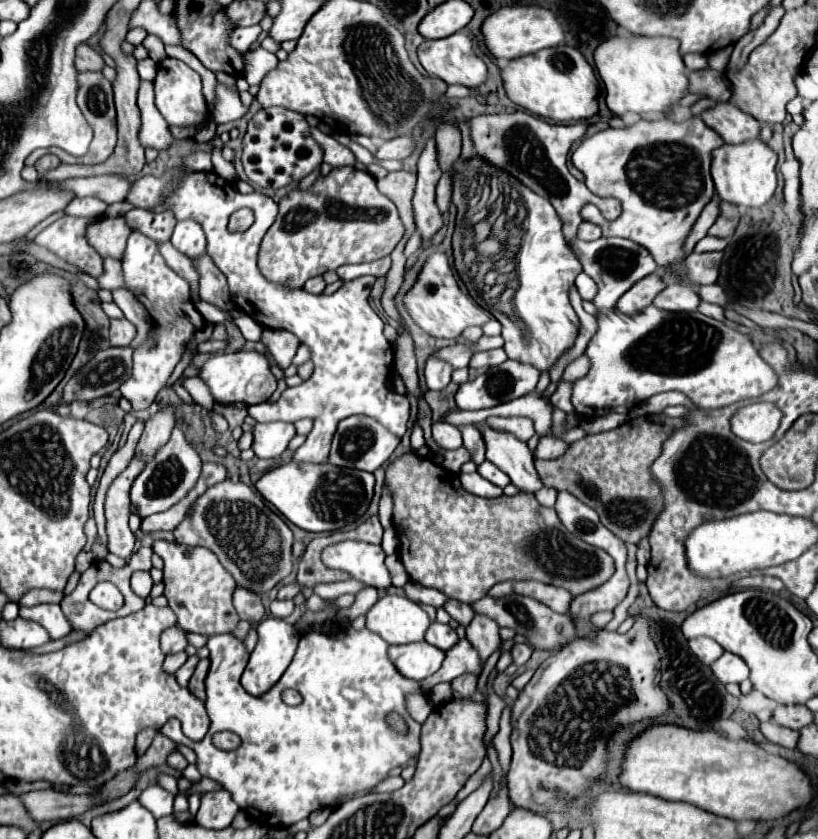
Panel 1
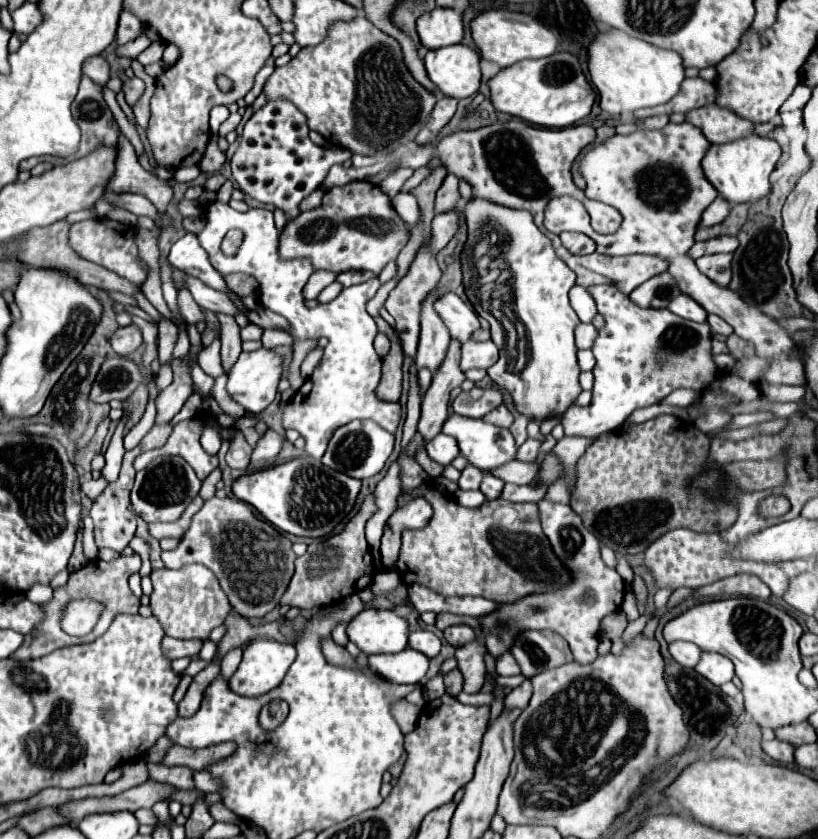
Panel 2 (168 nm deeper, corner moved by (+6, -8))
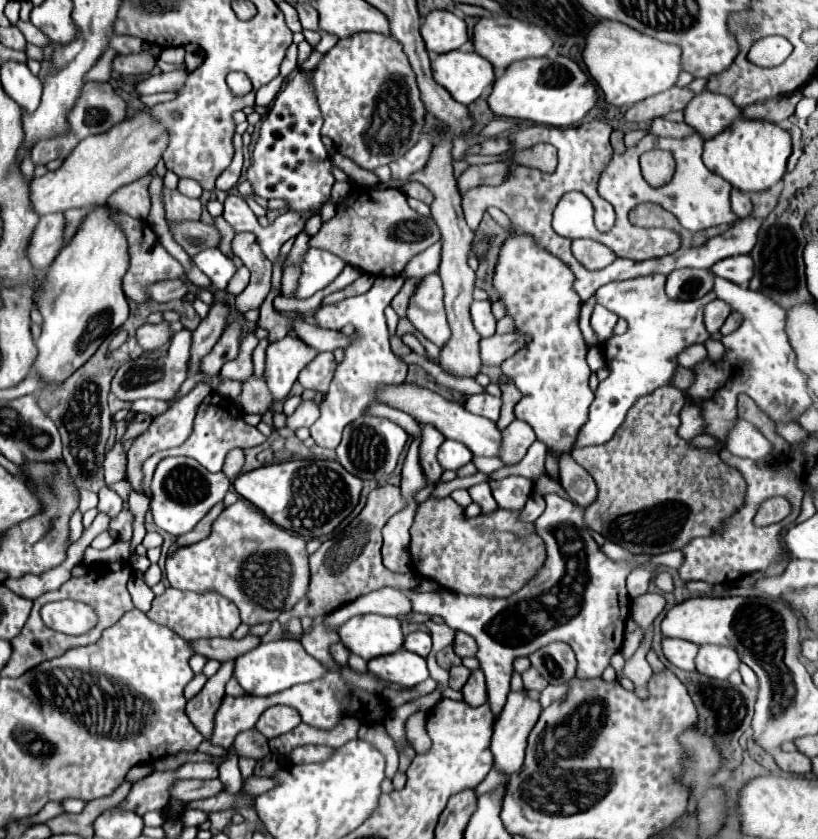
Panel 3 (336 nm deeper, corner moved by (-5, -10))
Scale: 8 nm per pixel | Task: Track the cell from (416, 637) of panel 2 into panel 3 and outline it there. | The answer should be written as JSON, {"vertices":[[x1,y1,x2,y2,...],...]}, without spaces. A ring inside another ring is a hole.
{"vertices":[[409,632,405,642,403,642,403,648,413,652,413,654,419,654,423,658,427,658,427,654,431,652,431,636,427,632]]}

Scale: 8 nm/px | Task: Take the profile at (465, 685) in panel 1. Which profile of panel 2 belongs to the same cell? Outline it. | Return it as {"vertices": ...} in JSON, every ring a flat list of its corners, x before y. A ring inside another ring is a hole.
{"vertices":[[452,670,448,676,444,676,446,692,448,692,448,694,452,694,454,698,462,692,462,682,464,682,464,678,462,678,462,674,460,674,458,670]]}

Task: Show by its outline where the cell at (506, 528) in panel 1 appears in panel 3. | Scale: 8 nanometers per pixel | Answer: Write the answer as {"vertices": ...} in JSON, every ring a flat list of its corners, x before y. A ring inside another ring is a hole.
{"vertices":[[429,496,419,504,419,514,411,526,411,556,413,570,429,580,439,582,443,588,469,596,497,596,507,598,515,594,527,580,535,576,539,566,545,562,545,544,535,534,533,524,519,520,519,512,497,510,489,516,465,518,463,508,453,498,435,498]]}

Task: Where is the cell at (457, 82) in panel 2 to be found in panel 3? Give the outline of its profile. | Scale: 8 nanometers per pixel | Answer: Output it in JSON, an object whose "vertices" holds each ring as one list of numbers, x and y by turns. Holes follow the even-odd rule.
{"vertices":[[453,50,453,52,447,52,447,54,431,54,431,70,433,70,435,82,441,84,457,102,461,102,465,106,475,102,483,94,483,90,489,88,495,80,491,62,483,60,477,52]]}

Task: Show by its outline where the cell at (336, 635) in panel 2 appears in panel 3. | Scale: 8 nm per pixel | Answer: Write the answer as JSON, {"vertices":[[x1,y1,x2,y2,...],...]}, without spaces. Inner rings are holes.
{"vertices":[[335,642,335,644,331,646,331,656,335,658,337,664,345,666,345,664,347,664,347,658,349,658,349,650,347,650,341,642]]}

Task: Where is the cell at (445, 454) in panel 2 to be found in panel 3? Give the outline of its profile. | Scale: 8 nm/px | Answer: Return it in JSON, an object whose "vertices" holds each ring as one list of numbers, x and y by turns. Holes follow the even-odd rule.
{"vertices":[[445,440,439,446,439,454,437,454,437,460,445,470,457,470,467,462,471,462,471,458,473,458,471,450,455,440]]}

